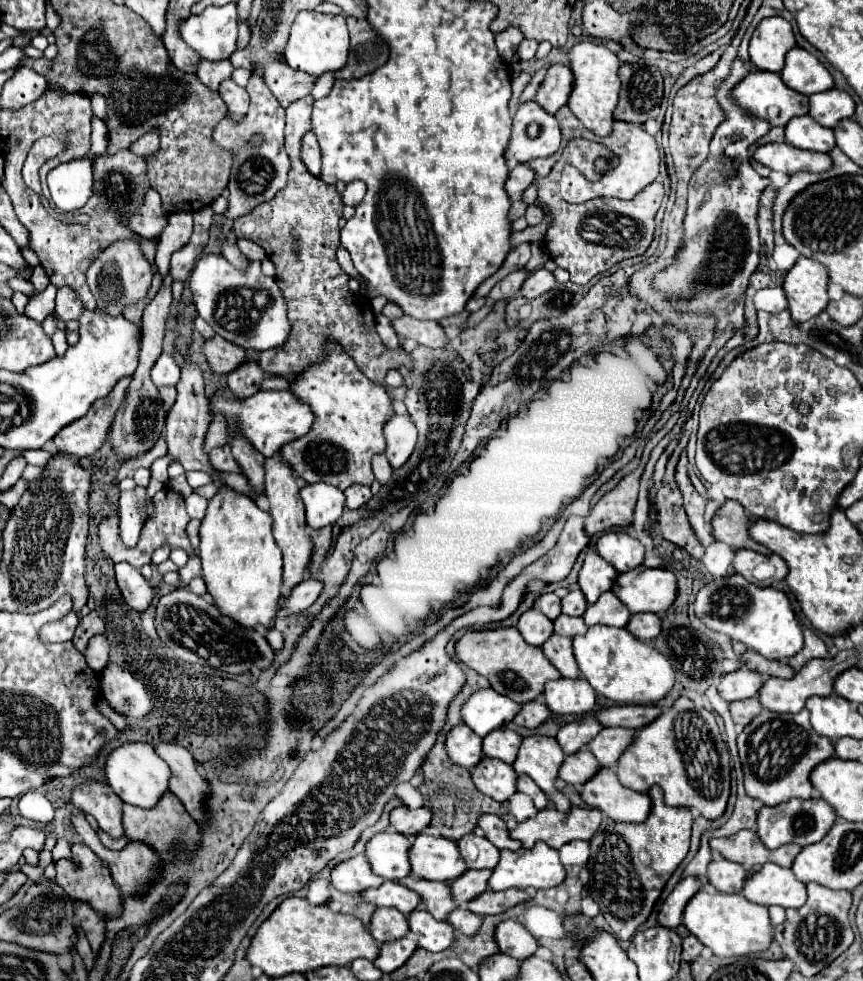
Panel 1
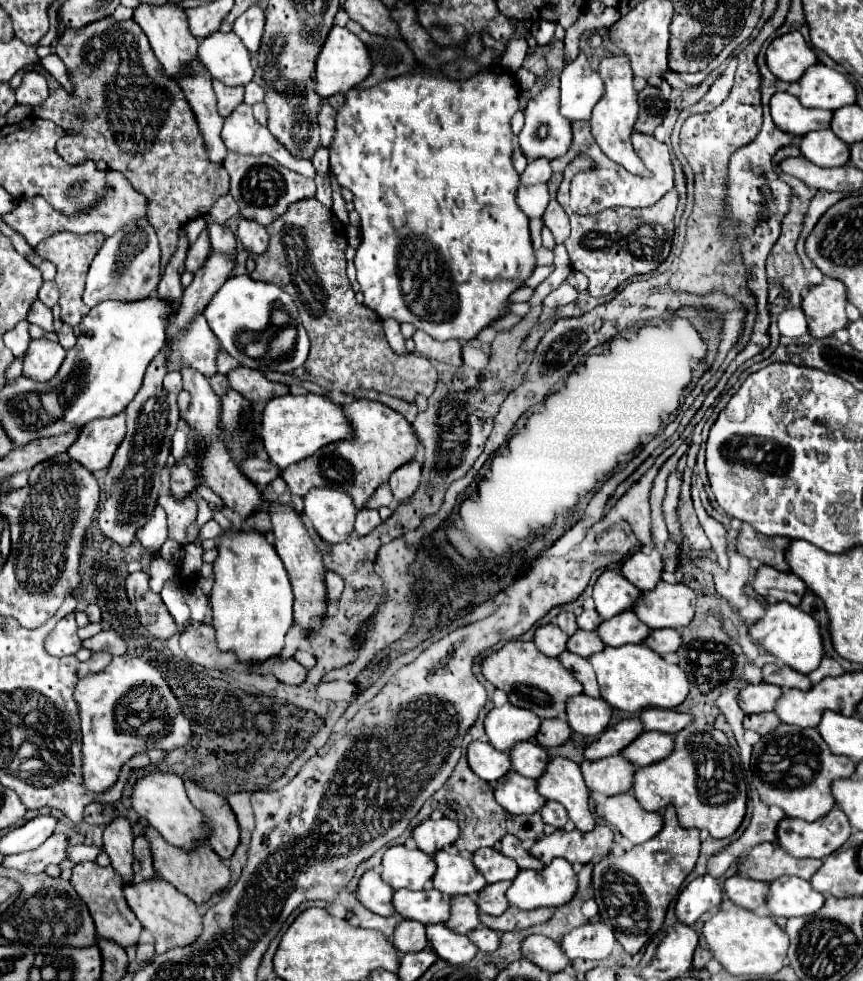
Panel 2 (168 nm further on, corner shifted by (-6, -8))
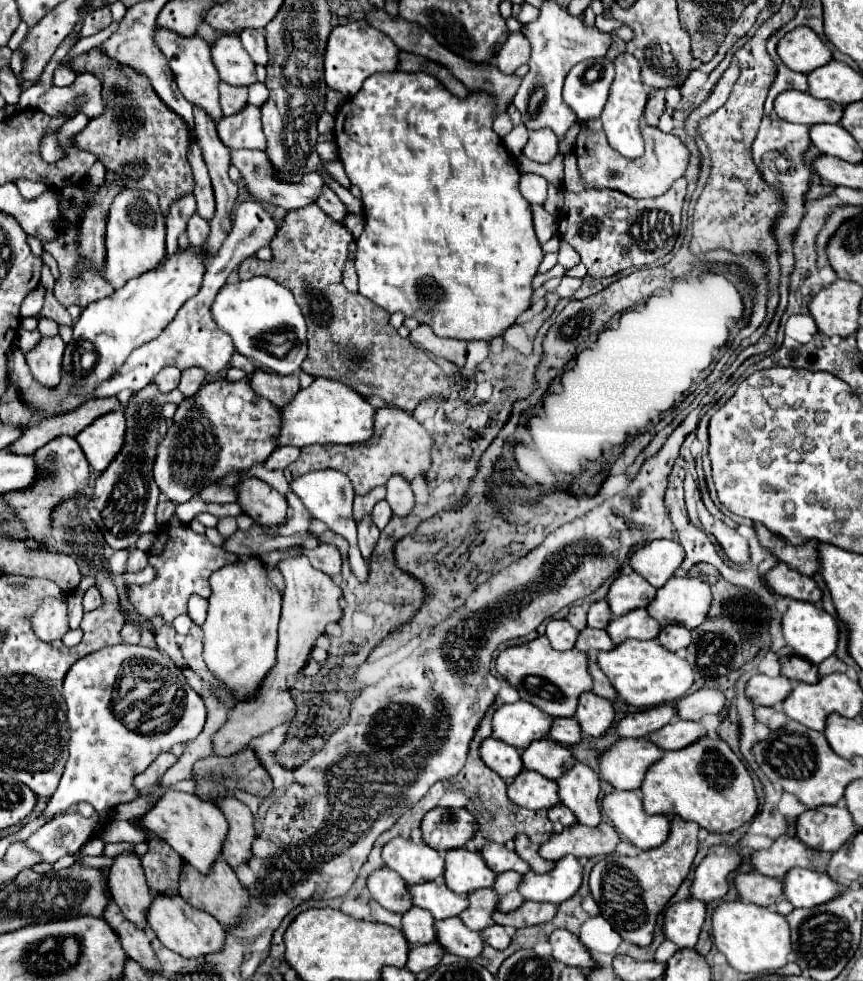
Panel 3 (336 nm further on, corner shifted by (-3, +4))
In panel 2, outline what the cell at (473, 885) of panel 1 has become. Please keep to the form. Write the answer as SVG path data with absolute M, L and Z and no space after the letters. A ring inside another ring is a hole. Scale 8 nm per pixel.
M494 882L494 884L486 884L486 888L482 888L476 894L476 902L478 902L478 910L492 914L492 916L500 916L506 908L508 908L508 900L506 900L506 888L510 886L510 882Z

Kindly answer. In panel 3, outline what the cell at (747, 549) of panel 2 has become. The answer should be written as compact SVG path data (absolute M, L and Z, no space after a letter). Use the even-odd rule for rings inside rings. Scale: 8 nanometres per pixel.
M755 524L755 532L759 536L759 542L773 554L779 556L785 564L799 570L805 576L813 576L819 572L819 554L817 554L817 542L805 542L803 546L791 546L785 538L779 538L777 534L771 534L763 524ZM813 546L815 546L815 562L813 562Z

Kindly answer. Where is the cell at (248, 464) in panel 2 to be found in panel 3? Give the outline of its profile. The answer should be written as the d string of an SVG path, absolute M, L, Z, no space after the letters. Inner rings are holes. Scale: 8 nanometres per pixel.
M279 446L265 462L265 468L269 470L285 470L291 462L295 462L295 458L299 458L301 448L295 446Z

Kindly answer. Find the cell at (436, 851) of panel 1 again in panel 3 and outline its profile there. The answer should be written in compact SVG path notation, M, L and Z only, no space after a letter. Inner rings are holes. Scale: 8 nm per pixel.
M449 850L445 856L445 882L455 894L469 894L479 888L493 888L495 874L477 852Z

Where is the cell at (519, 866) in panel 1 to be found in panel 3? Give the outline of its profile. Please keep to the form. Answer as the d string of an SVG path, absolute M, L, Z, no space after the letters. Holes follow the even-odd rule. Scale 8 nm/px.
M565 856L557 862L555 870L547 874L529 872L523 876L519 892L525 900L561 904L569 900L581 886L583 866L575 856Z

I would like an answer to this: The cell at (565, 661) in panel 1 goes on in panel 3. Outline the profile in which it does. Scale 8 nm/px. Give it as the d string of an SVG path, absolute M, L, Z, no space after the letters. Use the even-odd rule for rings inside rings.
M591 660L591 664L589 664L589 670L591 670L593 682L595 682L595 686L593 686L593 692L595 692L597 696L603 696L603 698L607 698L609 702L615 702L615 698L617 698L617 690L611 686L611 682L609 682L609 680L607 680L607 676L601 672L601 668L597 666L597 662L595 662L595 660Z

